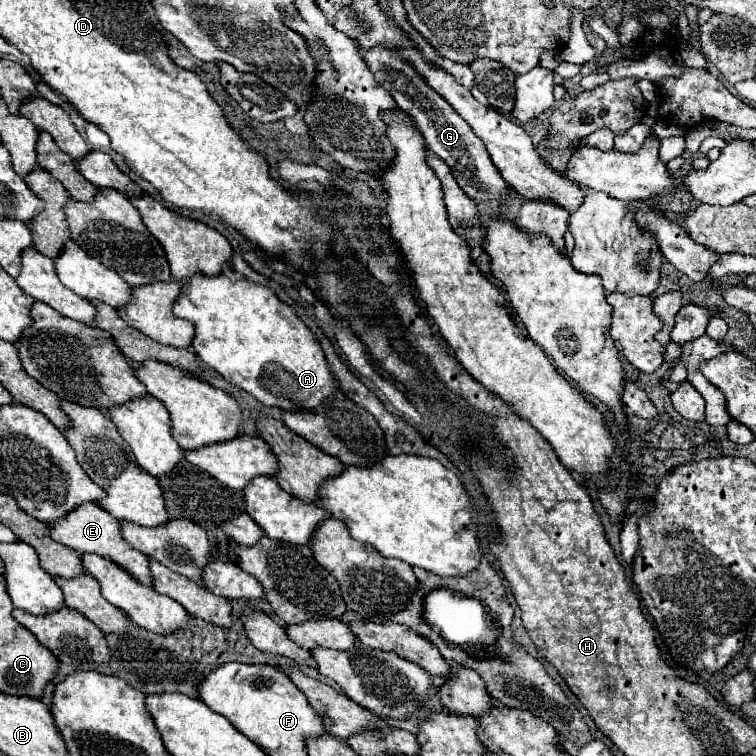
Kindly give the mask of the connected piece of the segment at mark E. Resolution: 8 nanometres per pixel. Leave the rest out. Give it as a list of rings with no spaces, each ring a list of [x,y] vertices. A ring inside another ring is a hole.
[[[82,503],[74,507],[70,513],[60,517],[54,525],[50,525],[50,537],[62,545],[68,545],[70,549],[78,553],[96,553],[102,555],[104,559],[114,561],[120,565],[124,571],[128,571],[132,577],[136,577],[142,585],[152,587],[152,577],[150,577],[150,567],[148,567],[148,557],[136,549],[132,549],[124,537],[120,535],[120,523],[116,517],[100,509],[96,503]]]

